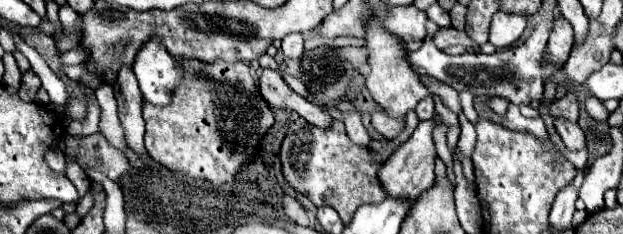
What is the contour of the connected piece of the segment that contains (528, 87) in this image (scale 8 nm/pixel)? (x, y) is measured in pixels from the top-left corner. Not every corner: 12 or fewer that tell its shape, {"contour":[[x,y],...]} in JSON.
{"contour":[[555,18],[515,48],[449,56],[431,20],[411,66],[455,90],[529,104]]}

